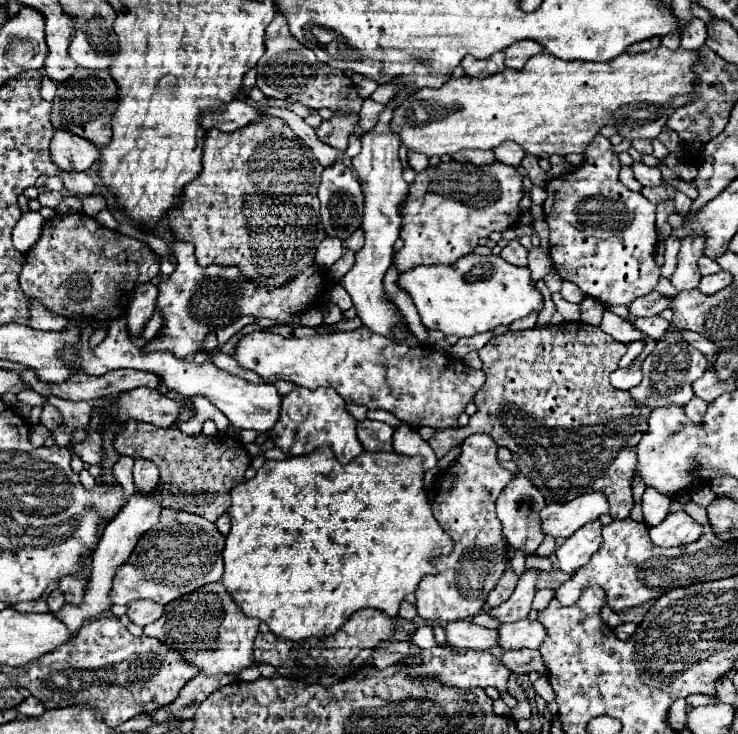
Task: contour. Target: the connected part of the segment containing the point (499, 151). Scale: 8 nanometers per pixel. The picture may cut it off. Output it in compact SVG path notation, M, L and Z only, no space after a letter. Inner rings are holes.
M504 141L504 145L494 149L494 155L496 155L496 161L512 165L512 167L518 167L526 153L524 153L524 149L520 145L516 145L512 141Z

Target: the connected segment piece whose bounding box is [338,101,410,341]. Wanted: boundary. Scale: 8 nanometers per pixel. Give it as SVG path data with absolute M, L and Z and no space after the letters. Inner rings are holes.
M390 101L388 107L380 113L380 119L374 125L374 129L370 129L368 133L362 135L362 139L360 139L362 151L360 151L360 155L356 155L352 159L352 167L354 167L356 175L364 181L364 185L362 185L362 191L364 191L362 229L366 233L366 243L356 253L354 267L338 283L350 293L354 309L356 309L362 325L372 329L374 333L392 337L392 341L404 341L404 337L410 335L406 319L402 317L398 307L386 297L384 283L382 283L388 267L392 265L392 255L394 255L392 245L398 239L400 225L402 225L400 209L402 209L402 201L408 195L408 183L402 179L402 163L398 159L400 137L396 137L396 133L392 133L392 129L388 129L388 125L392 121L392 111L394 111L394 103Z

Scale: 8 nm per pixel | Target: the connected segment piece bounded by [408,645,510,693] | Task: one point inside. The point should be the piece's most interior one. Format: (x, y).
(462, 670)

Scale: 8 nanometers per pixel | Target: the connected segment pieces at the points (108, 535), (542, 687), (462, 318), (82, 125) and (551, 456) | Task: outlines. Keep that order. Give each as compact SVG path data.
M134 493L132 499L128 501L128 505L124 509L120 509L120 513L106 525L104 529L104 535L98 543L98 547L94 549L92 553L92 563L90 563L90 581L88 581L88 587L84 589L84 601L80 605L64 605L60 611L56 611L54 615L68 627L68 631L72 635L78 635L78 631L82 629L84 623L92 621L92 619L98 619L106 613L110 613L112 609L112 601L110 601L110 589L112 589L112 579L116 577L118 573L118 565L128 561L128 557L132 555L132 549L136 547L138 539L152 527L158 523L158 517L160 517L160 497L156 493L150 493L150 495L144 495L144 493Z
M542 675L540 679L536 679L534 681L534 689L536 689L536 693L546 701L546 703L552 703L554 701L554 691L552 691L552 687L550 687L550 683L548 683L548 677L546 675Z
M470 253L452 265L408 269L400 273L398 287L412 297L428 329L438 329L444 335L456 337L472 337L500 325L510 325L532 311L540 311L544 305L542 293L530 285L530 271L506 263L500 255L482 257Z
M78 69L68 81L58 85L50 113L52 125L56 129L66 129L78 137L84 137L98 147L104 147L112 137L110 117L112 111L116 109L116 99L118 99L118 87L108 71Z
M560 323L548 327L532 327L490 339L480 351L484 363L486 383L476 393L478 411L470 417L466 427L440 429L428 445L436 457L442 459L454 445L460 445L472 433L488 433L498 447L508 447L518 471L528 477L544 495L546 503L572 501L584 493L606 493L610 513L614 519L630 517L632 489L630 479L636 469L636 445L648 429L652 409L636 405L628 391L612 387L610 373L618 369L626 347L606 335L600 327L586 323Z

